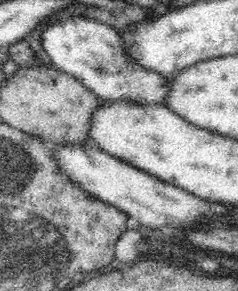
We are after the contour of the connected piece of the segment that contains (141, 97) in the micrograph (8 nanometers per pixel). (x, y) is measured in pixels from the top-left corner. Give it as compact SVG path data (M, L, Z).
M71 16L47 24L41 43L54 68L73 75L103 101L150 102L165 106L165 96L171 90L171 77L147 69L125 54L125 41L113 27L85 17Z

